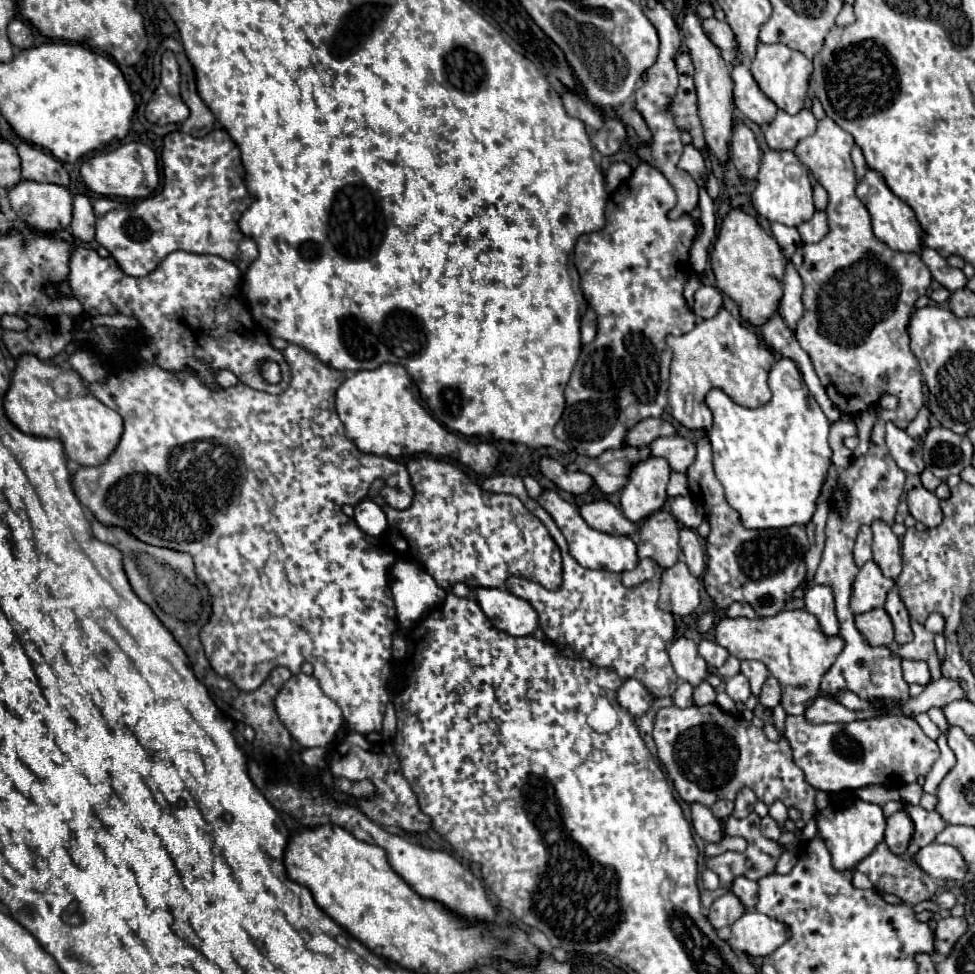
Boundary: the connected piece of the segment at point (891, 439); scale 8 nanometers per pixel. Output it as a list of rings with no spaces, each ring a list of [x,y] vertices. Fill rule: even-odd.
[[[887,424],[887,448],[901,470],[913,474],[923,472],[925,464],[923,464],[921,444],[913,440],[903,428],[895,428],[895,424]]]

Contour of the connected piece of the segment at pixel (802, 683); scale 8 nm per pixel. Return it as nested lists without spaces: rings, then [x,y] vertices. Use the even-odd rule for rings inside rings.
[[[781,610],[777,616],[767,618],[729,618],[723,616],[715,622],[715,642],[729,650],[739,660],[759,660],[781,684],[781,706],[787,716],[799,716],[819,694],[821,676],[835,662],[843,650],[839,636],[825,636],[817,624],[817,618],[807,610]]]

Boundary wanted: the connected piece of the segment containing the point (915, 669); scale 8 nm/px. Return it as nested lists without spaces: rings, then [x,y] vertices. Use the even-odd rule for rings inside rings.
[[[903,660],[903,678],[907,684],[927,684],[929,682],[929,668],[925,662],[917,660]]]

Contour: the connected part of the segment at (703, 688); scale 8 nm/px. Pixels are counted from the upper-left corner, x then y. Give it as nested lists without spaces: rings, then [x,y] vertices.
[[[703,680],[703,682],[695,688],[693,698],[695,698],[695,704],[697,704],[697,706],[713,704],[713,702],[715,702],[715,690],[713,690],[713,686],[711,686],[707,680]]]

